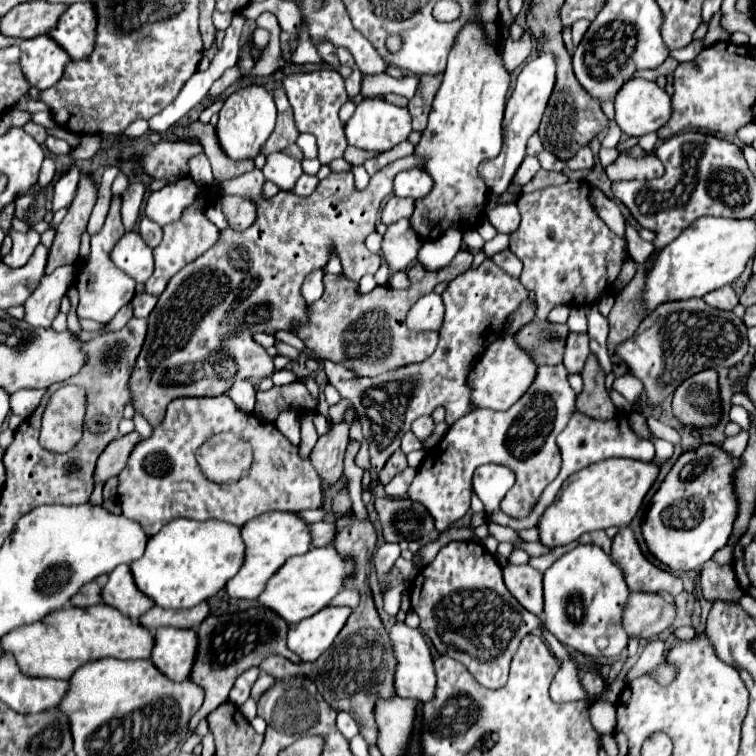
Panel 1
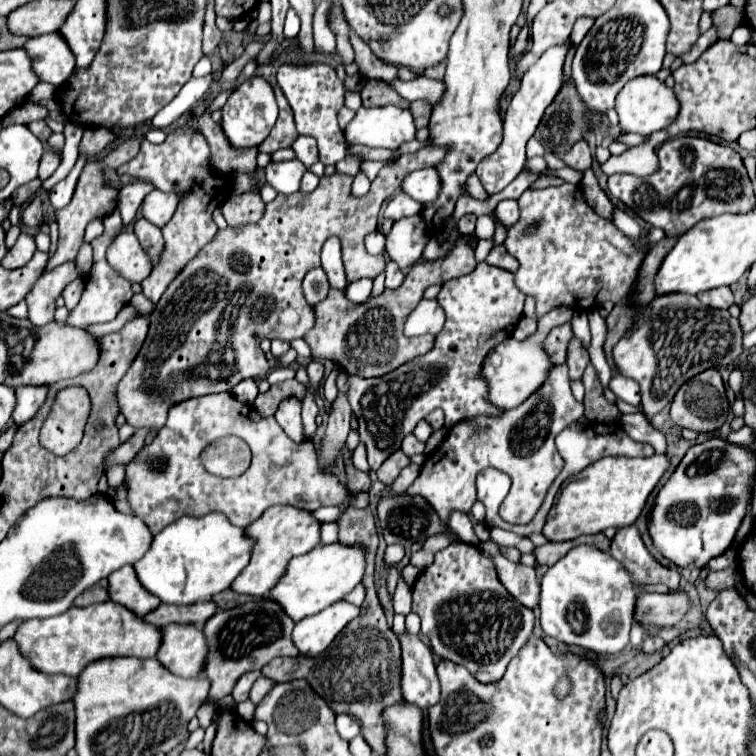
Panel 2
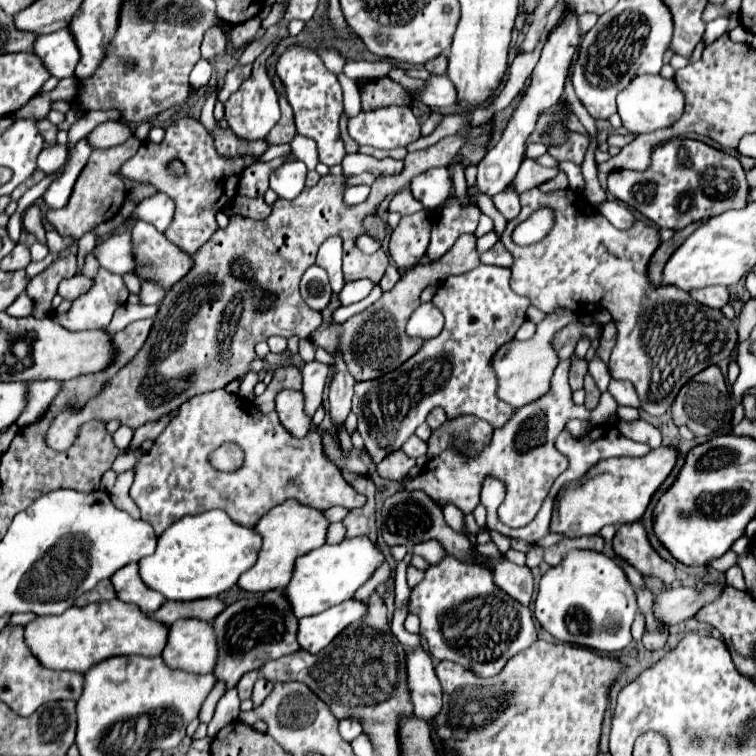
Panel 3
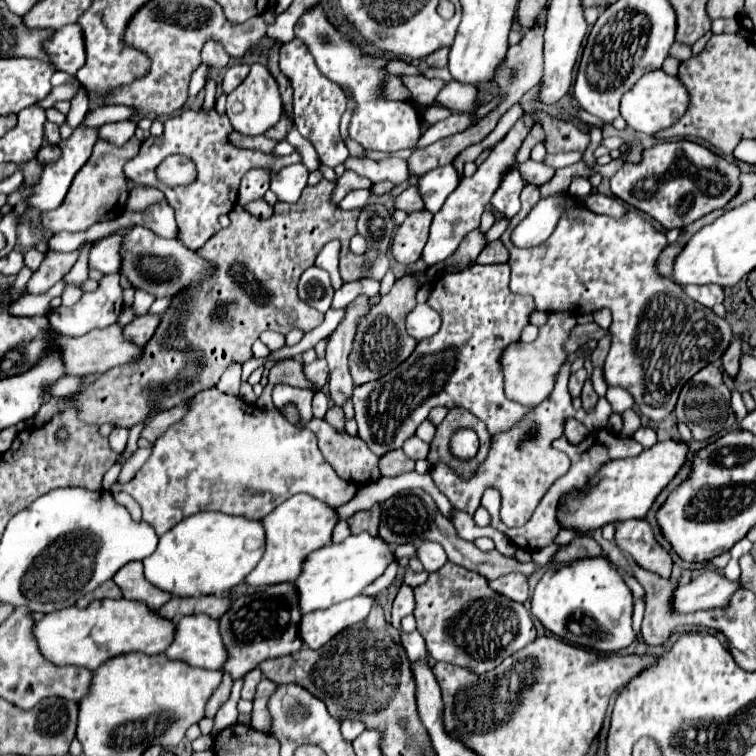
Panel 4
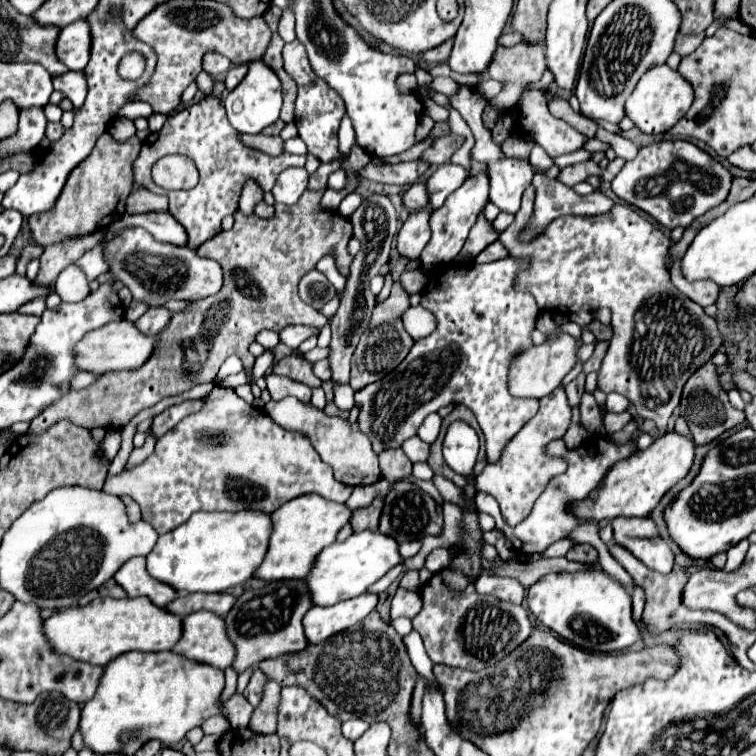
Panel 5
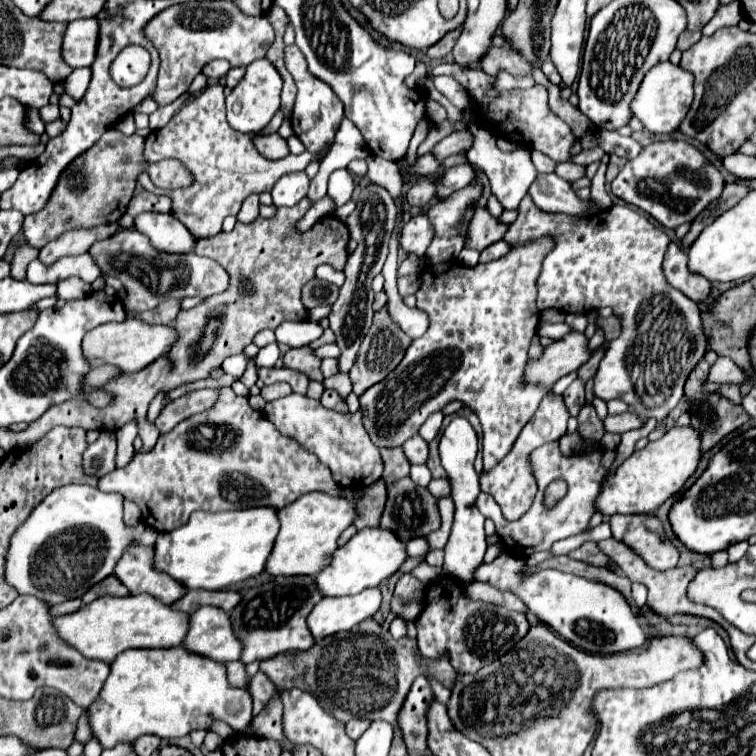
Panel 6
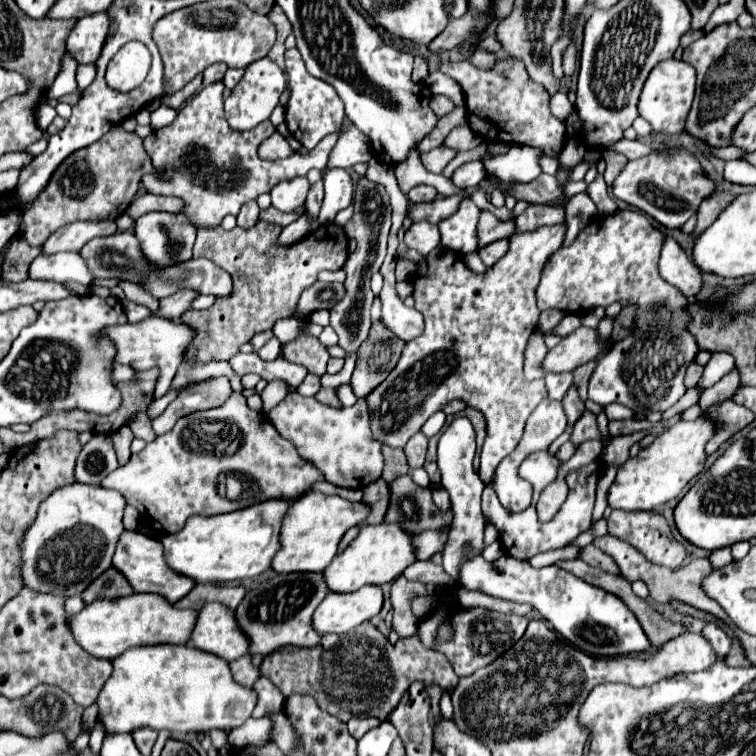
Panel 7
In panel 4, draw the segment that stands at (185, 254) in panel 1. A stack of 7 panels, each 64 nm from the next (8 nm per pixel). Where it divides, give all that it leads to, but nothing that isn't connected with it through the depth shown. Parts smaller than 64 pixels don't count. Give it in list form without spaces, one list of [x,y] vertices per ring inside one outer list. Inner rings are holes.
[[[186,110],[186,112],[166,120],[164,122],[164,134],[160,138],[150,136],[148,140],[144,140],[138,156],[132,158],[124,166],[126,178],[132,180],[134,184],[154,186],[154,188],[164,192],[166,200],[170,202],[170,206],[176,212],[176,224],[178,224],[176,240],[180,240],[190,250],[198,250],[220,230],[218,216],[228,214],[236,206],[240,180],[250,168],[272,168],[274,174],[276,174],[280,168],[300,162],[300,156],[296,152],[290,154],[290,156],[274,158],[274,156],[264,154],[264,152],[234,148],[228,142],[228,134],[232,130],[234,128],[232,128],[230,120],[226,116],[218,116],[216,110],[210,110],[210,112]],[[170,154],[182,154],[182,156],[190,158],[196,164],[198,176],[192,184],[170,188],[170,186],[166,186],[164,182],[160,182],[156,178],[158,164]],[[136,290],[136,298],[134,298],[132,308],[136,310],[136,314],[138,314],[138,316],[142,316],[142,314],[146,314],[146,312],[148,312],[148,308],[152,306],[152,302],[154,302],[154,300],[156,300],[156,296],[152,296],[150,292]]]

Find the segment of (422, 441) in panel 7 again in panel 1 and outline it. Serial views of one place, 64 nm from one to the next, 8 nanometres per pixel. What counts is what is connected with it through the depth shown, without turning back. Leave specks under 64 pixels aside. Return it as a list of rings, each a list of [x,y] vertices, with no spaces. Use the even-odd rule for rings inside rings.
[[[406,432],[404,436],[402,436],[402,452],[404,454],[408,454],[408,452],[412,452],[412,450],[420,450],[422,448],[422,442],[420,440],[416,440],[416,436],[412,434],[412,432]]]

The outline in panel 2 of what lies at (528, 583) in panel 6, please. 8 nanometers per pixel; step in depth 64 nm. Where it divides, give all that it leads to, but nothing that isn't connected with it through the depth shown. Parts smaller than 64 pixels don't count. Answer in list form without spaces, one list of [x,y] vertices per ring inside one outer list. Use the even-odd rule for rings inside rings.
[[[576,546],[542,576],[540,624],[546,636],[594,654],[618,654],[628,646],[636,592],[630,574],[596,546]]]

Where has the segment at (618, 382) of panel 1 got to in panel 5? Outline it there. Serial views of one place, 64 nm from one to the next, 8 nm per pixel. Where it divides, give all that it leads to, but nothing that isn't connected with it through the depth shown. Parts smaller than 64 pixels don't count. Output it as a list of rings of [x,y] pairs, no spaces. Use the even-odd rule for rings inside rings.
[[[608,394],[608,398],[606,398],[606,410],[608,412],[624,412],[624,410],[628,410],[628,406],[630,406],[630,400],[626,396]]]

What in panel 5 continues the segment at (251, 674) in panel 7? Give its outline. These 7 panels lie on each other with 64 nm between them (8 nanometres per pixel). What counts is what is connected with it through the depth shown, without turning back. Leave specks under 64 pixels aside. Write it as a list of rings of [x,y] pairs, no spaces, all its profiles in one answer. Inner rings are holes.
[[[226,668],[226,686],[224,686],[224,692],[220,694],[220,704],[224,704],[224,700],[228,700],[236,688],[236,678],[238,678],[238,672],[234,672],[232,668]]]

